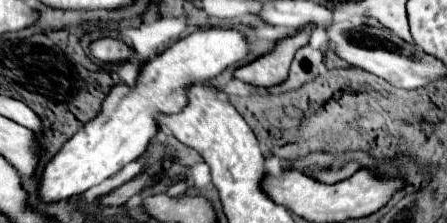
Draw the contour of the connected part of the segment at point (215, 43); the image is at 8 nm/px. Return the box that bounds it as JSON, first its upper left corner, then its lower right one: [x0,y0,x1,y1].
[38,29,248,203]

